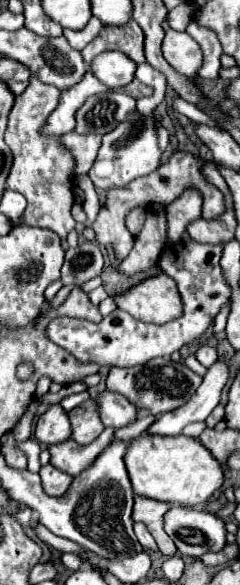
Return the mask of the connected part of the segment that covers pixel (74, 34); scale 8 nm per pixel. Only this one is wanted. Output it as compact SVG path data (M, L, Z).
M93 16L83 30L71 30L71 28L69 28L67 34L65 34L65 38L69 40L69 44L71 44L73 48L83 50L89 42L93 42L93 38L97 38L97 34L101 32L101 28L103 28L101 20Z

